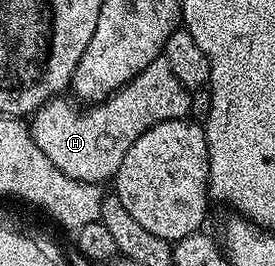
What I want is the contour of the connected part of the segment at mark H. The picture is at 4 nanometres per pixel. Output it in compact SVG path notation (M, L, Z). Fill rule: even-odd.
M164 57L152 61L148 69L136 73L132 81L128 81L121 87L115 95L109 99L87 106L86 111L78 115L78 111L73 107L75 104L66 97L55 97L49 99L44 106L38 108L29 120L28 126L31 137L35 139L36 145L42 149L53 165L56 165L60 172L66 173L68 177L74 177L78 181L92 182L99 185L113 180L114 175L120 169L120 161L124 161L124 153L136 145L136 141L144 133L148 133L150 127L160 125L164 121L173 119L184 119L190 113L190 92L180 81L176 81L176 73L172 73L172 65Z

